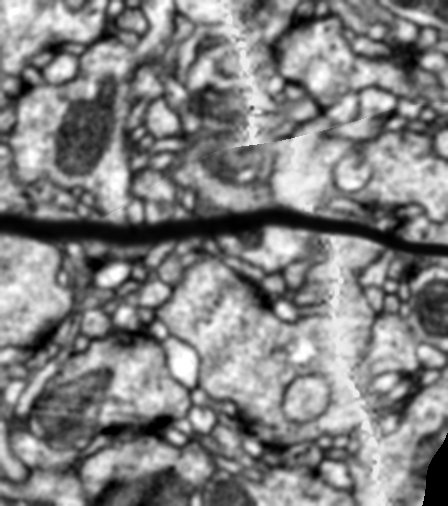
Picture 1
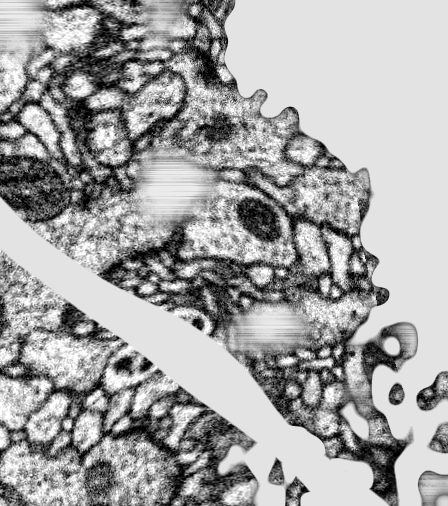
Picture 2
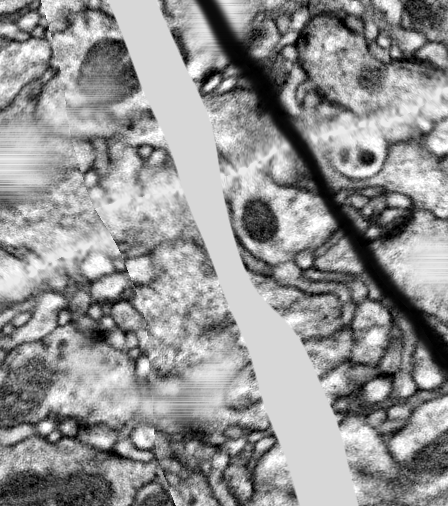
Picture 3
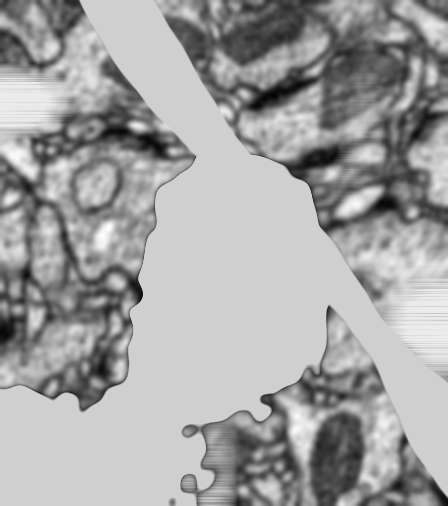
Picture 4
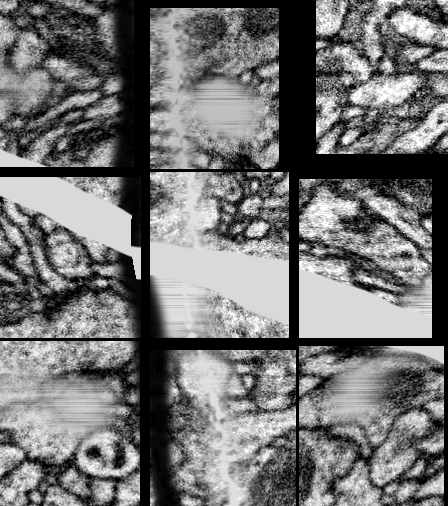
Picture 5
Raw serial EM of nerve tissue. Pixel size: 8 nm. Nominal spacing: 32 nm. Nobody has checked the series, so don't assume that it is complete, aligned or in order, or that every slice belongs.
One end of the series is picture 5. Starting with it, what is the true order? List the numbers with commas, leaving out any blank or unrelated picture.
5, 2, 3, 4, 1

